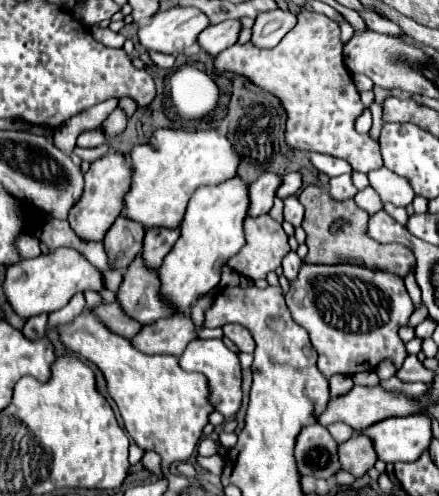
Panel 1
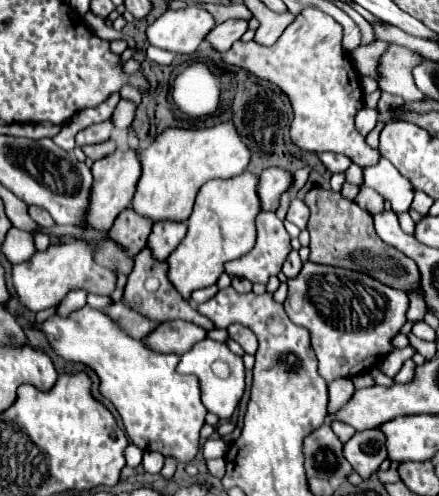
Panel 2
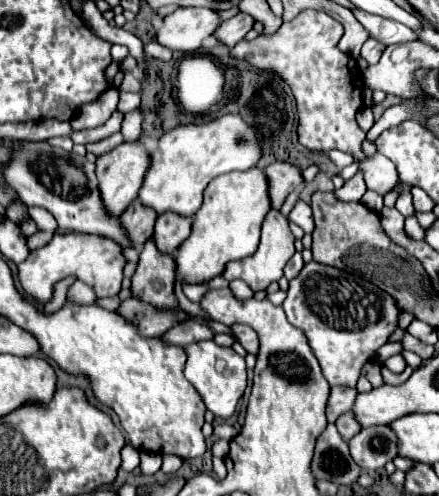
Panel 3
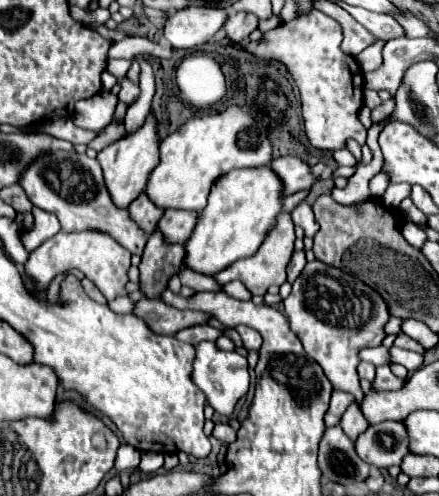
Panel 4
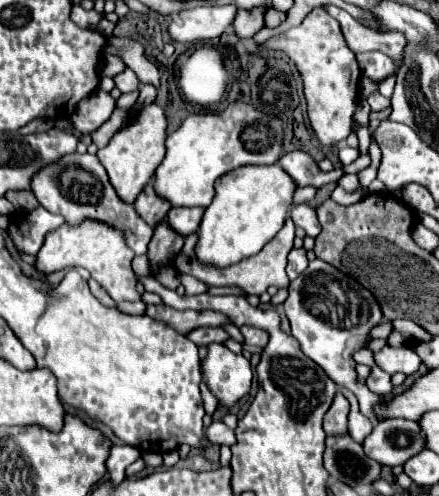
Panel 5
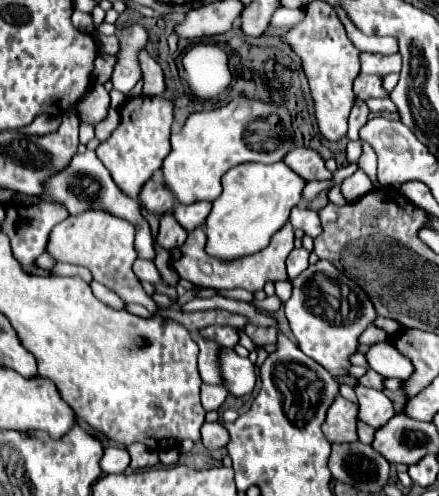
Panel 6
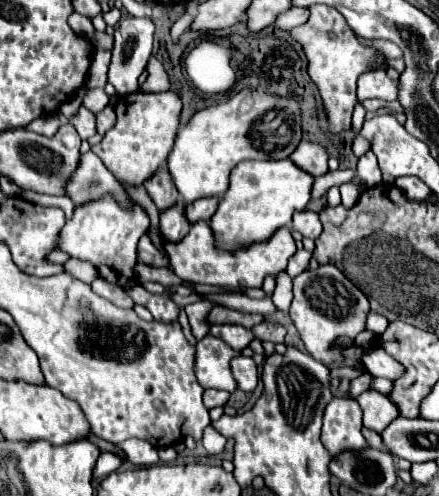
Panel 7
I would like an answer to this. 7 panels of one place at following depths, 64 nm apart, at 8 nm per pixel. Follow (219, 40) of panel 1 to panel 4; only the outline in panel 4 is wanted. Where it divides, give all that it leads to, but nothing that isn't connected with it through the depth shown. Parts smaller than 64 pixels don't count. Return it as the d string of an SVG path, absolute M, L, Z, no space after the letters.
M230 12L224 24L224 32L232 44L240 44L244 38L248 38L250 32L256 30L256 26L258 26L256 16L246 12Z

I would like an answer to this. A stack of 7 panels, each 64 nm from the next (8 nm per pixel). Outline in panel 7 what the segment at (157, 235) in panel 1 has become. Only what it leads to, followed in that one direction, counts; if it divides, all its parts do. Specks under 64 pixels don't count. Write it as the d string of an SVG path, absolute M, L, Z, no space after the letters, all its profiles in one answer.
M200 198L184 206L184 216L186 220L190 220L190 224L198 220L210 220L210 216L216 212L216 206L218 206L218 198Z

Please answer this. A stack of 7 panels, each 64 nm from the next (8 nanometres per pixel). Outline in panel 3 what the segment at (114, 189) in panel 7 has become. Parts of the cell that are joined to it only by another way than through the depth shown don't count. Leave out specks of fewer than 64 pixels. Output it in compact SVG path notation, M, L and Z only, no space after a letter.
M6 140L6 144L2 144L2 146L10 154L8 162L2 166L4 184L14 188L14 192L26 206L46 208L56 218L56 222L62 230L104 234L104 236L110 236L112 240L116 240L118 244L130 246L130 242L120 226L120 220L106 216L102 202L100 202L94 164L90 164L84 156L50 146L48 142Z

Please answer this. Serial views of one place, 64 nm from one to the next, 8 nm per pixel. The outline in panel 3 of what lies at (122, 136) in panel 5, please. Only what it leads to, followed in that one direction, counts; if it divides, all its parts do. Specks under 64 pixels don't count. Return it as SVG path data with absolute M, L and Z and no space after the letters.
M122 142L120 146L116 146L114 150L98 156L96 160L96 176L100 182L100 198L104 204L104 210L108 212L108 216L118 218L124 208L128 208L128 204L138 196L138 190L142 186L142 178L148 170L150 158L148 152L140 146L140 142Z

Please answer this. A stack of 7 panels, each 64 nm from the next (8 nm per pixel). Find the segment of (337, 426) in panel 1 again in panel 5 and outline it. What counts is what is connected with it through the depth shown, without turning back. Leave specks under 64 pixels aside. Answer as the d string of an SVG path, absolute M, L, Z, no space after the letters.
M341 388L340 391L350 403L350 414L348 414L348 432L350 432L350 436L356 440L356 442L362 442L370 432L372 432L372 422L366 418L366 416L362 416L362 412L359 410L359 404L352 392L350 392L346 388Z

